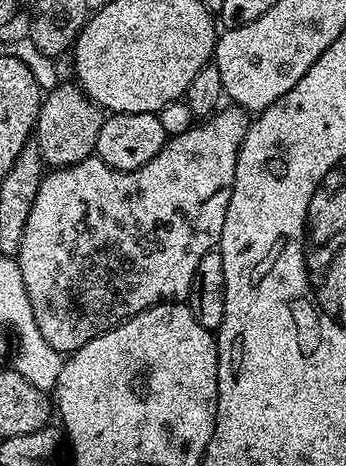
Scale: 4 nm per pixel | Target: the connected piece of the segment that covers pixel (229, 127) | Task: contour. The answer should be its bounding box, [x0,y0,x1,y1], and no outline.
[17,105,248,353]

